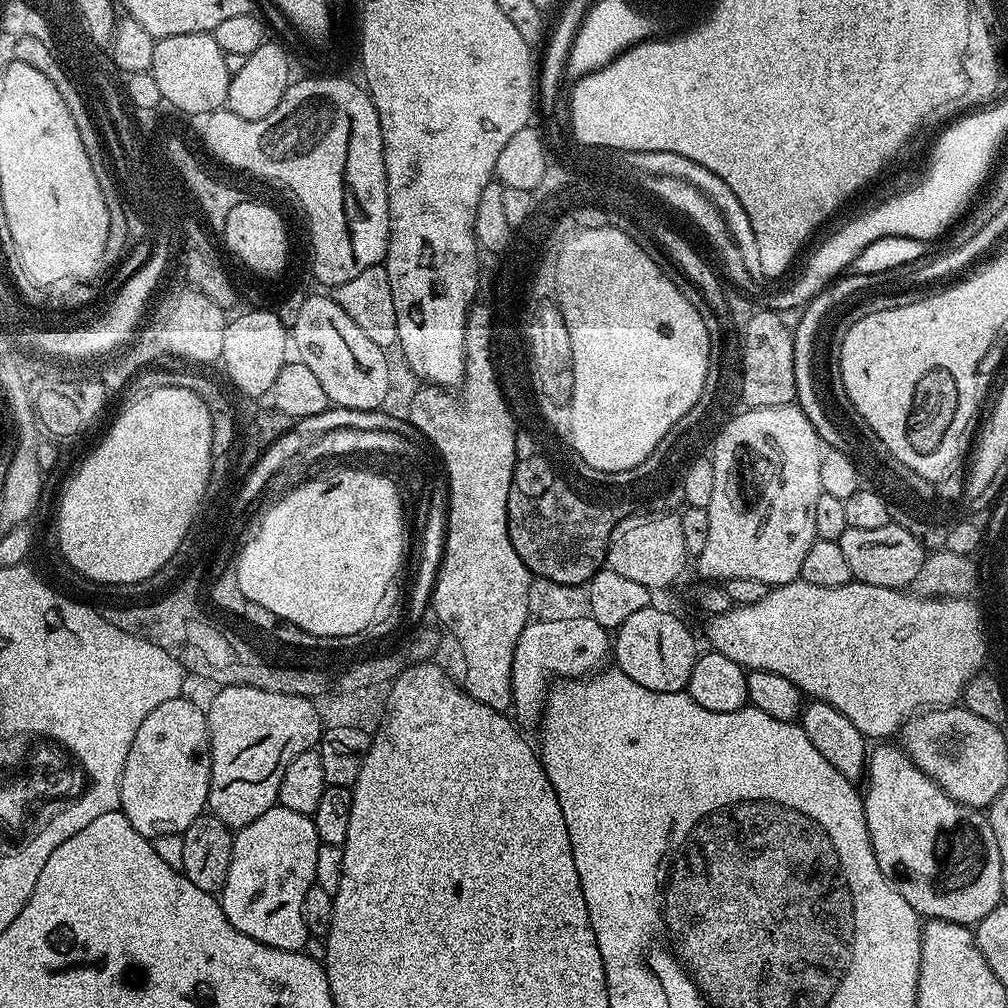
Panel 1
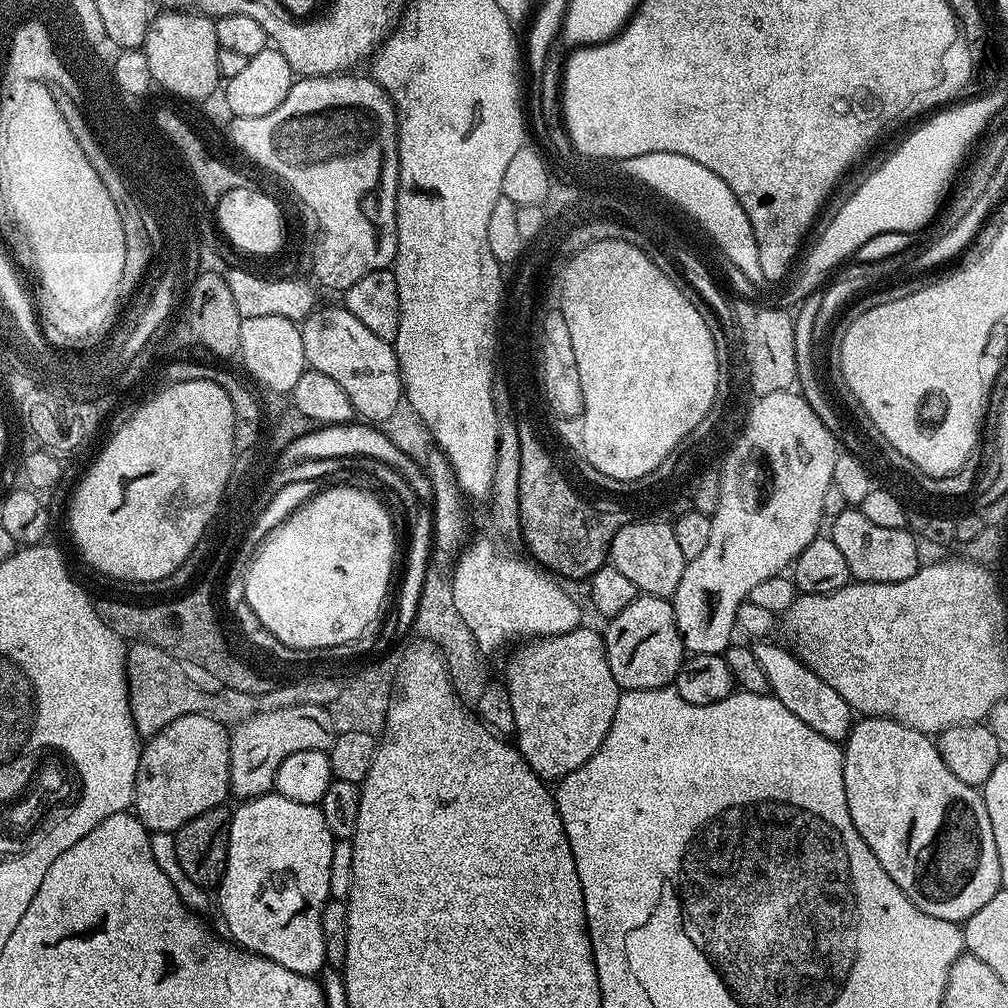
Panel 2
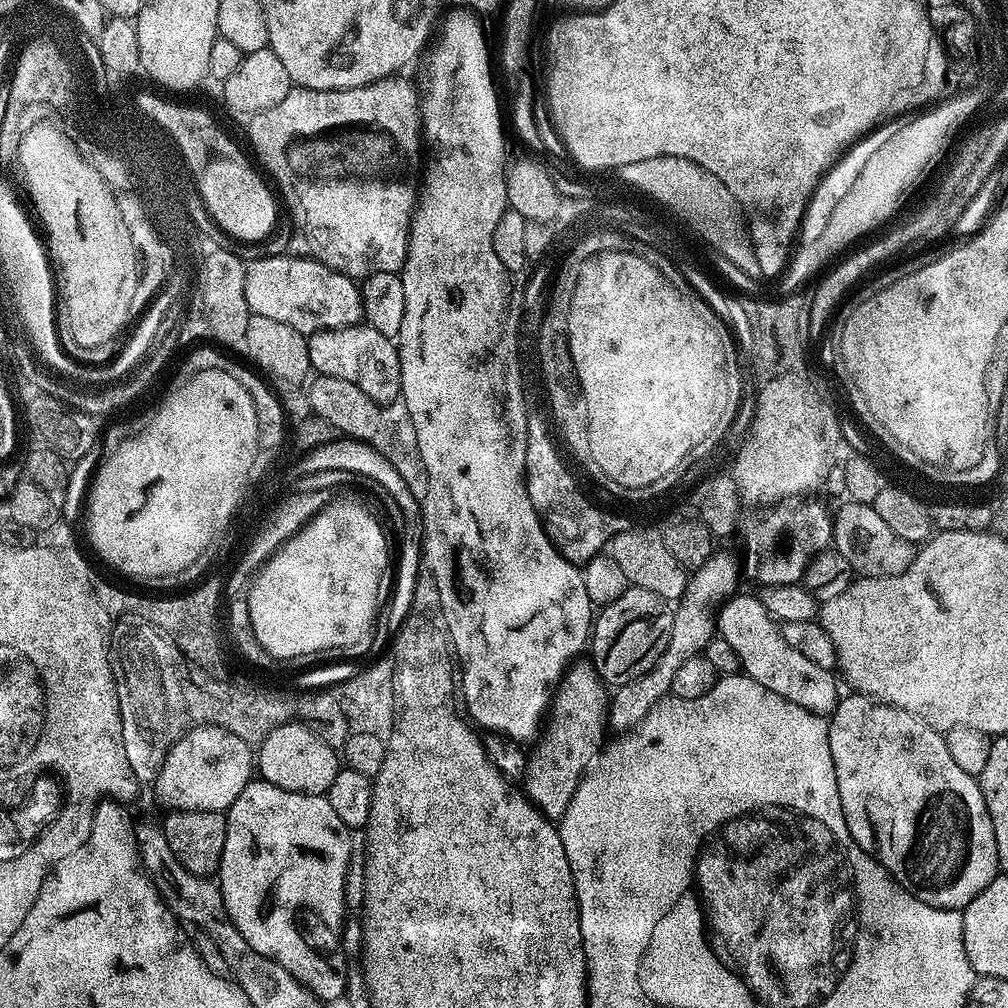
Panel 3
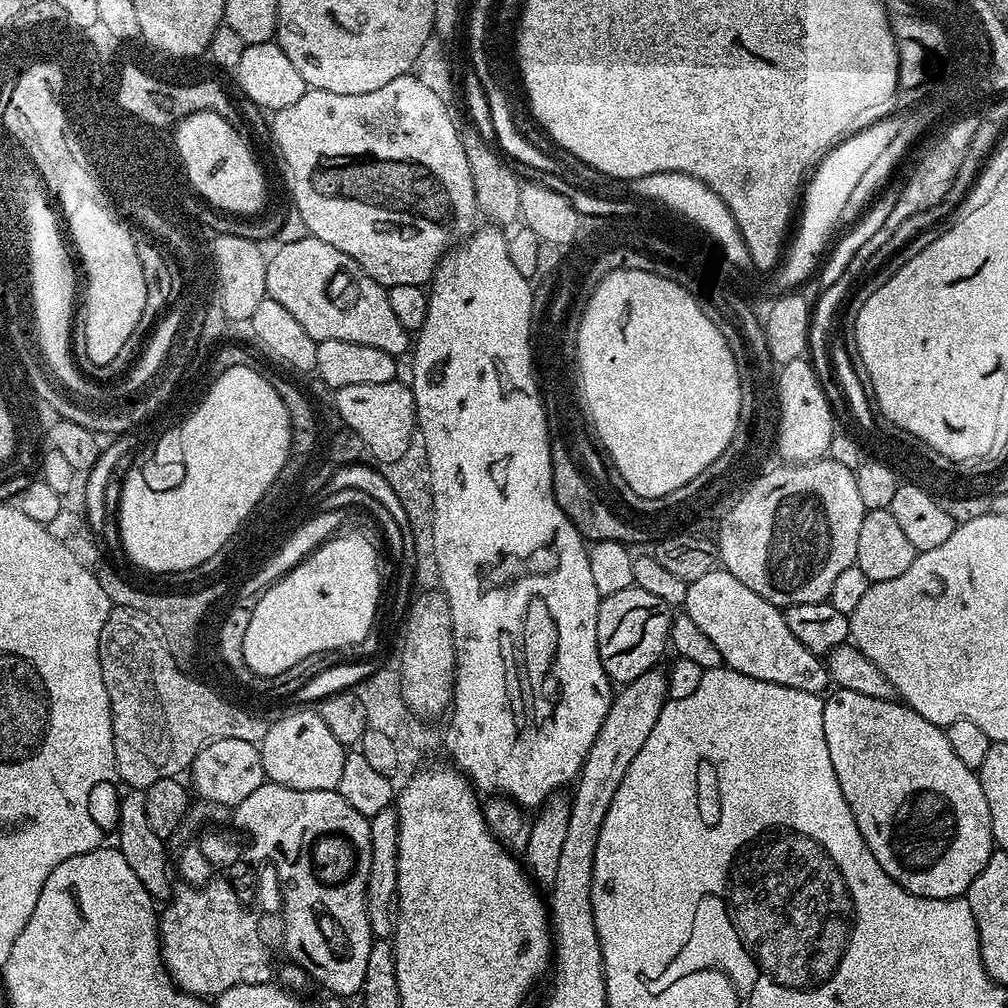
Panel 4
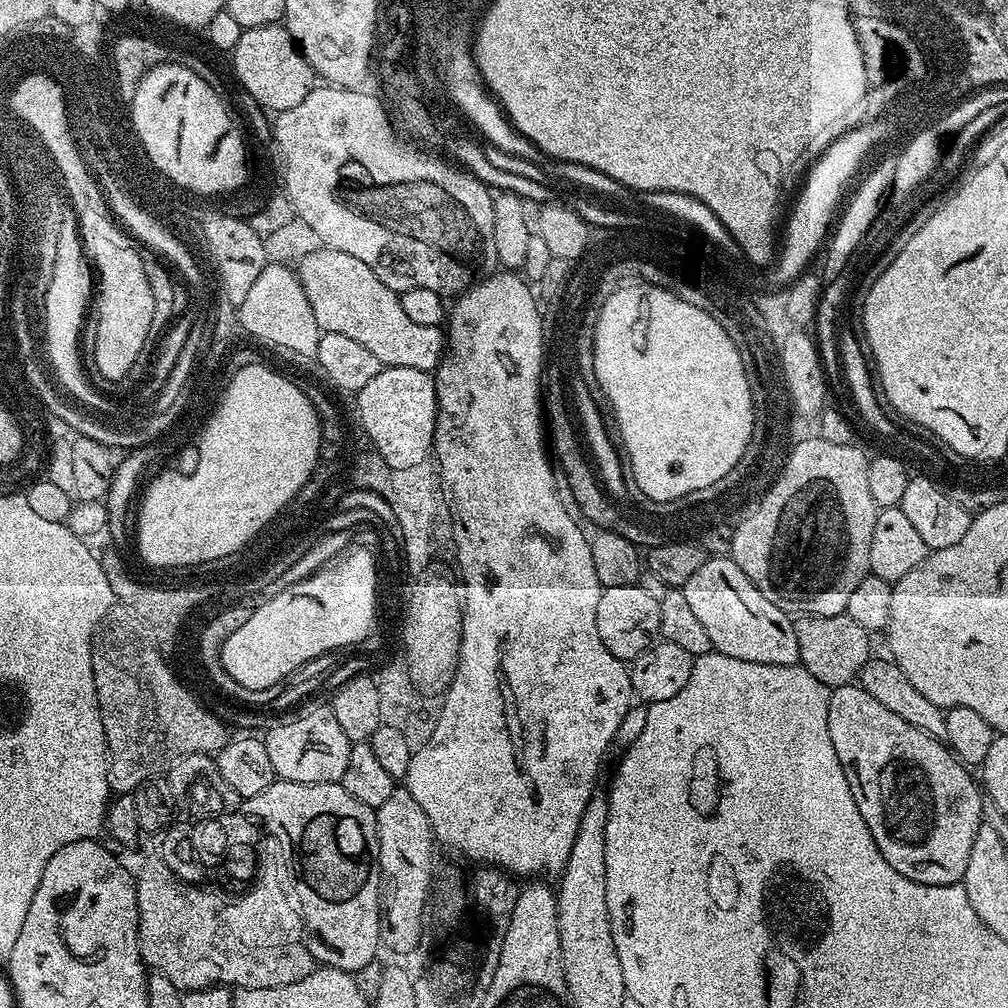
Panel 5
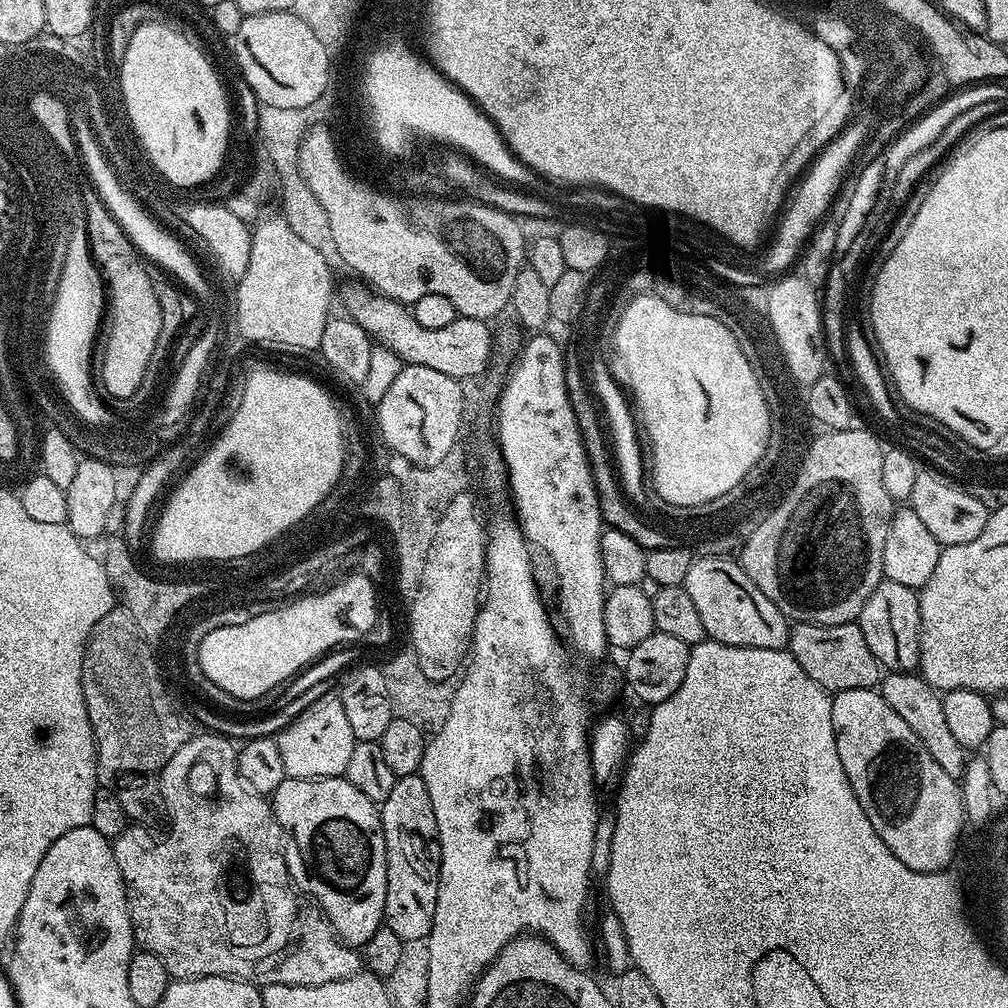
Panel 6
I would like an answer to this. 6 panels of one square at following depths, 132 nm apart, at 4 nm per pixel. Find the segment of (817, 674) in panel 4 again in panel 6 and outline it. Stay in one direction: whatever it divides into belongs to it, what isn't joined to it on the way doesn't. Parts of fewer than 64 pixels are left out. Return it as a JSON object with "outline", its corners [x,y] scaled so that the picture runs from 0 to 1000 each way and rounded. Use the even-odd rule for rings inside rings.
{"outline":[[[699,552],[688,555],[685,569],[678,577],[681,589],[688,596],[688,602],[696,613],[698,630],[724,641],[740,641],[756,645],[781,644],[784,616],[778,611],[740,569],[729,555],[717,552]]]}

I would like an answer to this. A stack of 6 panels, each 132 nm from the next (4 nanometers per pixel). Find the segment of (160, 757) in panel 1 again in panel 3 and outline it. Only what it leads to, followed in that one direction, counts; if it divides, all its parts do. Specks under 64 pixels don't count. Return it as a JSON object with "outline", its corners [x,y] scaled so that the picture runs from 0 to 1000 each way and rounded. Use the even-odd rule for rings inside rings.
{"outline":[[[202,718],[199,722],[188,724],[169,744],[161,764],[153,775],[153,783],[159,794],[170,803],[183,805],[212,805],[225,807],[226,801],[240,788],[240,784],[252,772],[251,739],[240,736],[236,728],[228,728],[228,724],[217,722],[211,718]]]}

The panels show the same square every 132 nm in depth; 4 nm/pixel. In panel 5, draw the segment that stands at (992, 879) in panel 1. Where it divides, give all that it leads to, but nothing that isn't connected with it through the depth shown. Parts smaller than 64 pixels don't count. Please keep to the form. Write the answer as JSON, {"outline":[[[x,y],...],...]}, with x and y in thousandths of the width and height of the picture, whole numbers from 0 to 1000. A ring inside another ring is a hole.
{"outline":[[[848,678],[840,679],[834,683],[824,684],[823,704],[821,705],[821,719],[823,720],[823,736],[827,736],[827,748],[831,748],[831,756],[835,756],[835,768],[839,768],[839,776],[843,776],[843,788],[847,788],[847,796],[851,796],[851,808],[859,812],[859,819],[863,819],[863,827],[875,843],[875,851],[891,863],[899,871],[903,871],[912,877],[919,879],[938,879],[939,877],[951,877],[958,867],[958,855],[962,855],[962,843],[966,839],[967,829],[971,825],[975,812],[975,789],[971,777],[964,775],[960,768],[961,763],[953,758],[944,749],[939,737],[934,736],[922,730],[915,723],[908,722],[901,716],[896,715],[884,704],[879,704],[870,693]]]}

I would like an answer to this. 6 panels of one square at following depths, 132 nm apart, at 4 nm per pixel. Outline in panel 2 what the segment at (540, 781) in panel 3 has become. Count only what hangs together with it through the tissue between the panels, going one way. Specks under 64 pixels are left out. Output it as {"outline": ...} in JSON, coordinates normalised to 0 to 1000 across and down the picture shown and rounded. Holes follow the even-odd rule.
{"outline":[[[576,621],[565,625],[562,629],[554,629],[553,631],[538,631],[529,634],[521,643],[516,643],[508,651],[508,656],[504,659],[504,676],[502,682],[504,684],[504,691],[506,692],[506,700],[510,704],[510,727],[511,741],[516,743],[518,752],[526,760],[526,764],[530,764],[530,768],[534,768],[537,774],[541,776],[555,776],[560,771],[564,770],[569,764],[573,764],[583,755],[586,750],[595,743],[597,736],[601,732],[601,728],[605,724],[605,720],[609,716],[609,708],[613,704],[613,696],[615,695],[616,682],[609,673],[609,669],[605,669],[605,657],[601,653],[601,641],[599,640],[598,630],[587,623]]]}

